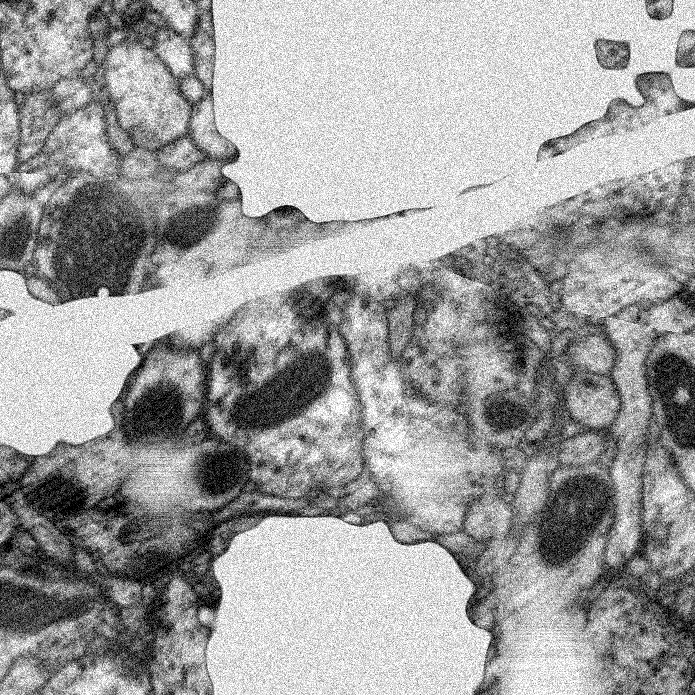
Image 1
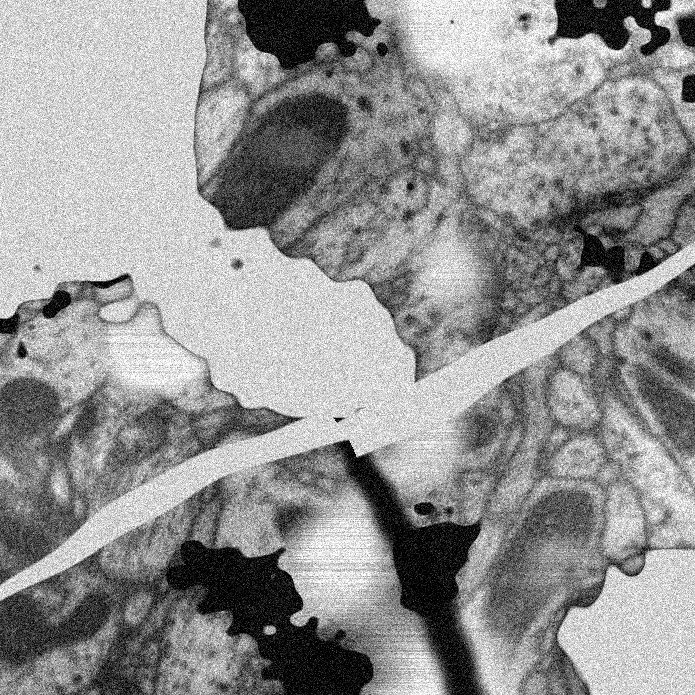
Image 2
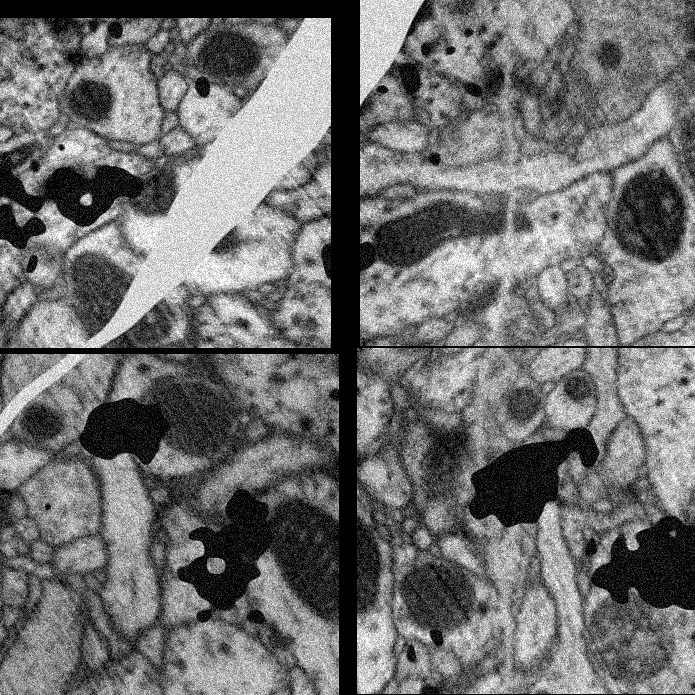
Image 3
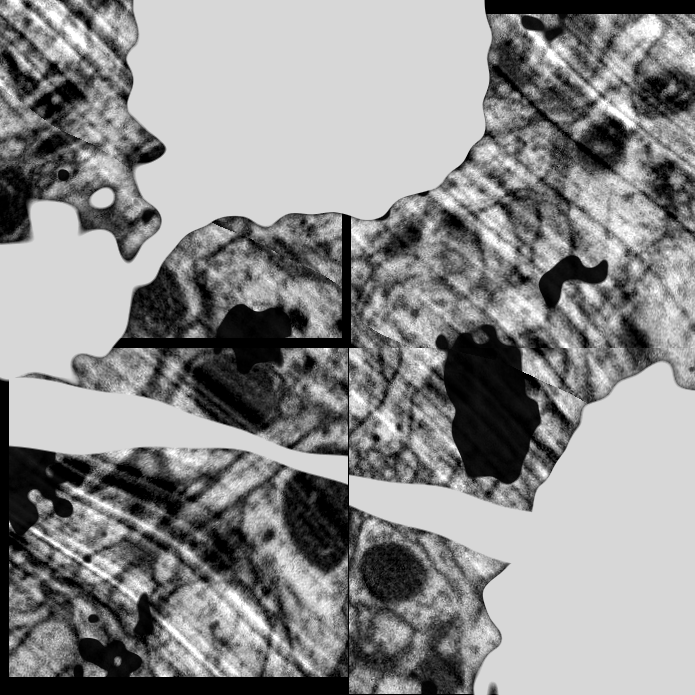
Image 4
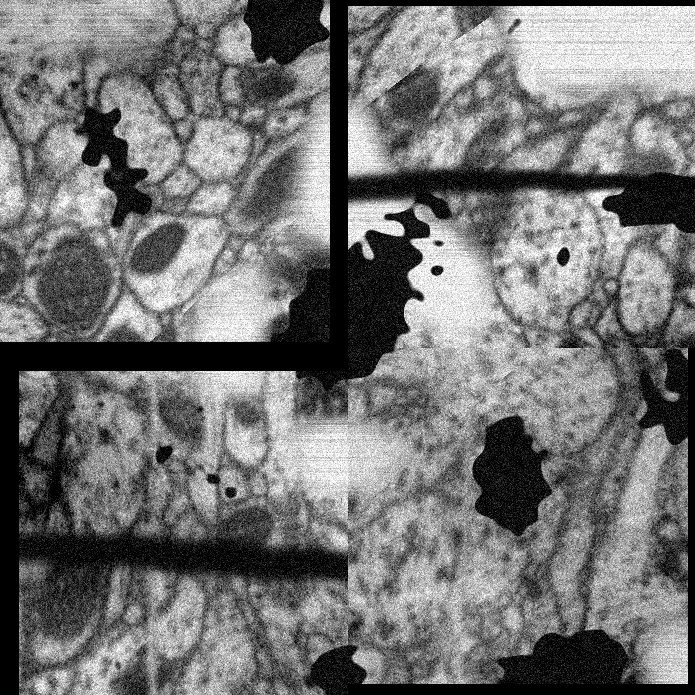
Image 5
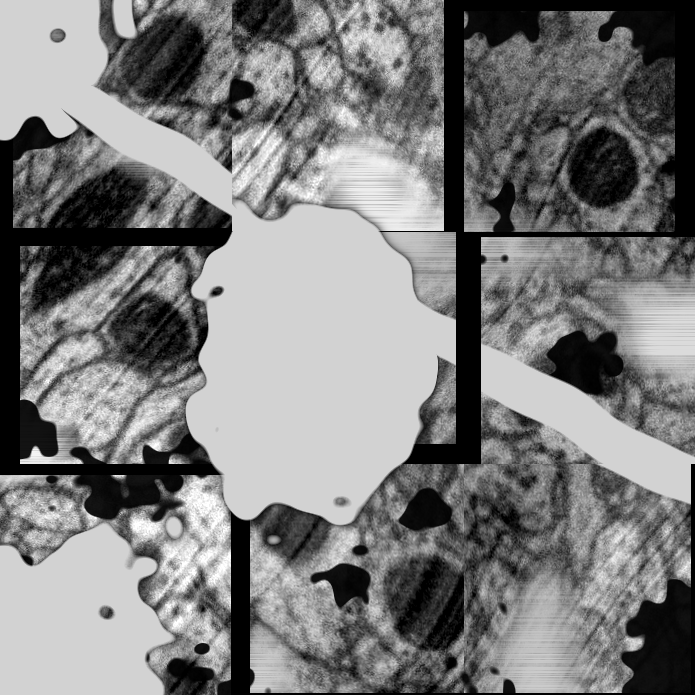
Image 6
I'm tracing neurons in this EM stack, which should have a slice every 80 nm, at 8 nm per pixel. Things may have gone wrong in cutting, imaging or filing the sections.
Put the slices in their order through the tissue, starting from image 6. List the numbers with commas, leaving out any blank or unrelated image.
6, 3, 4, 5, 1, 2

